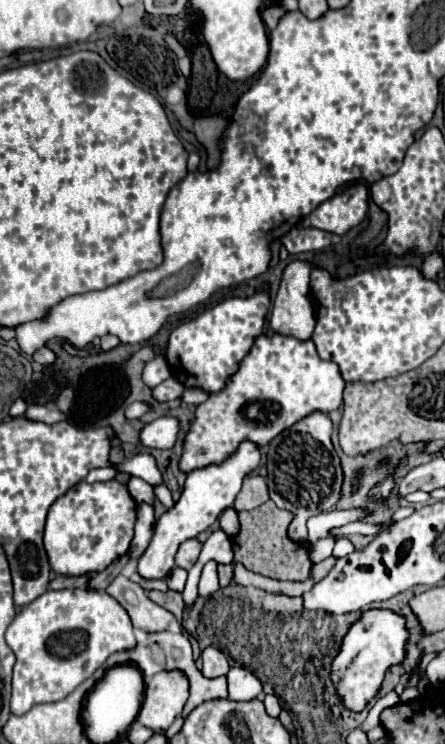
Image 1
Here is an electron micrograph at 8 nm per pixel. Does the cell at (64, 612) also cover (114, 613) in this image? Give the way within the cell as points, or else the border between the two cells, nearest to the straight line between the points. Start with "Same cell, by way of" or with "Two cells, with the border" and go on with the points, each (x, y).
Same cell, by way of (79, 603)

